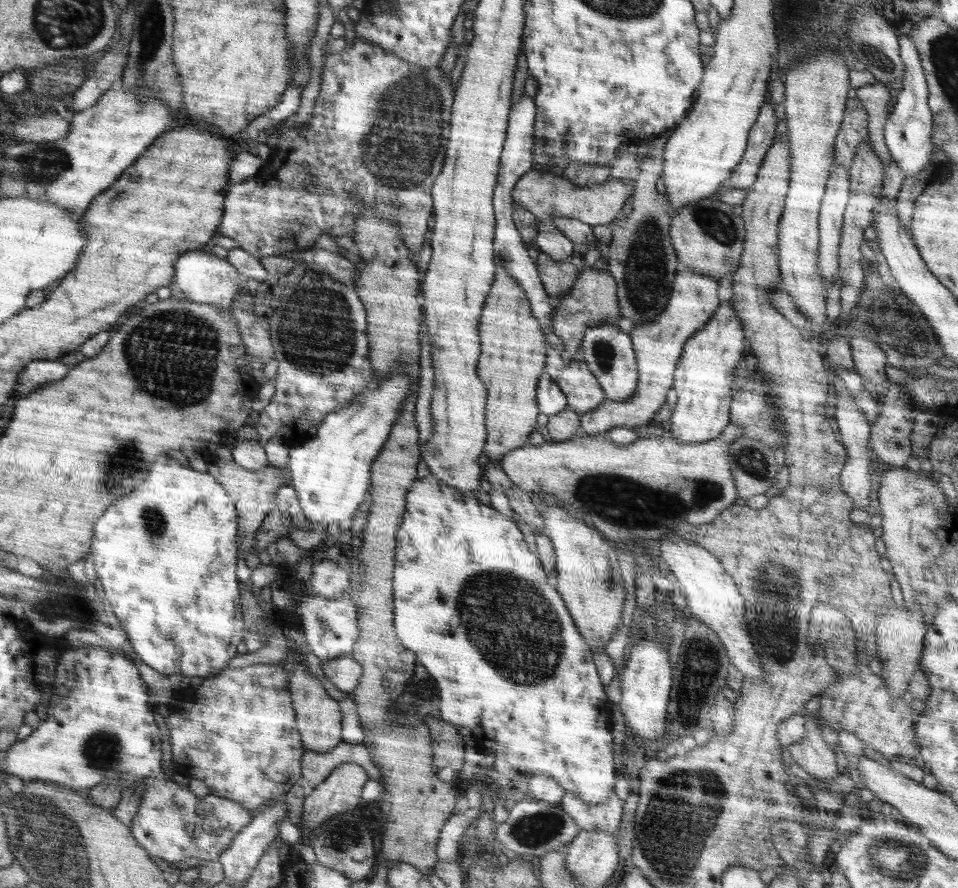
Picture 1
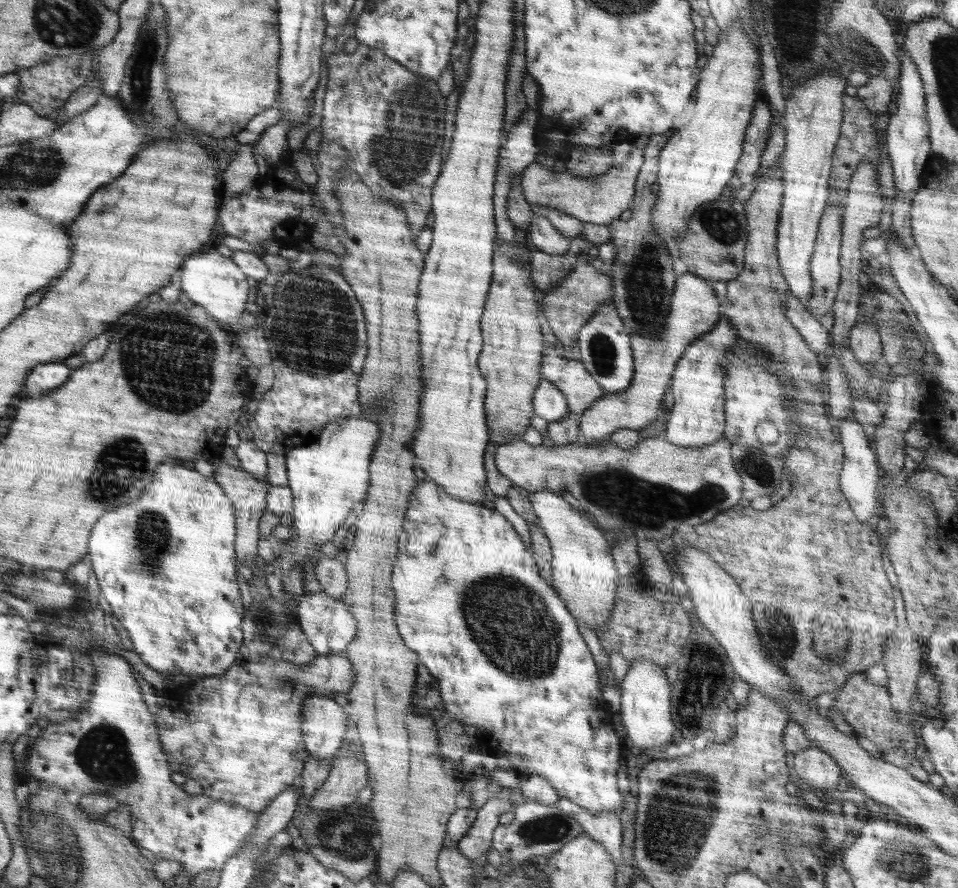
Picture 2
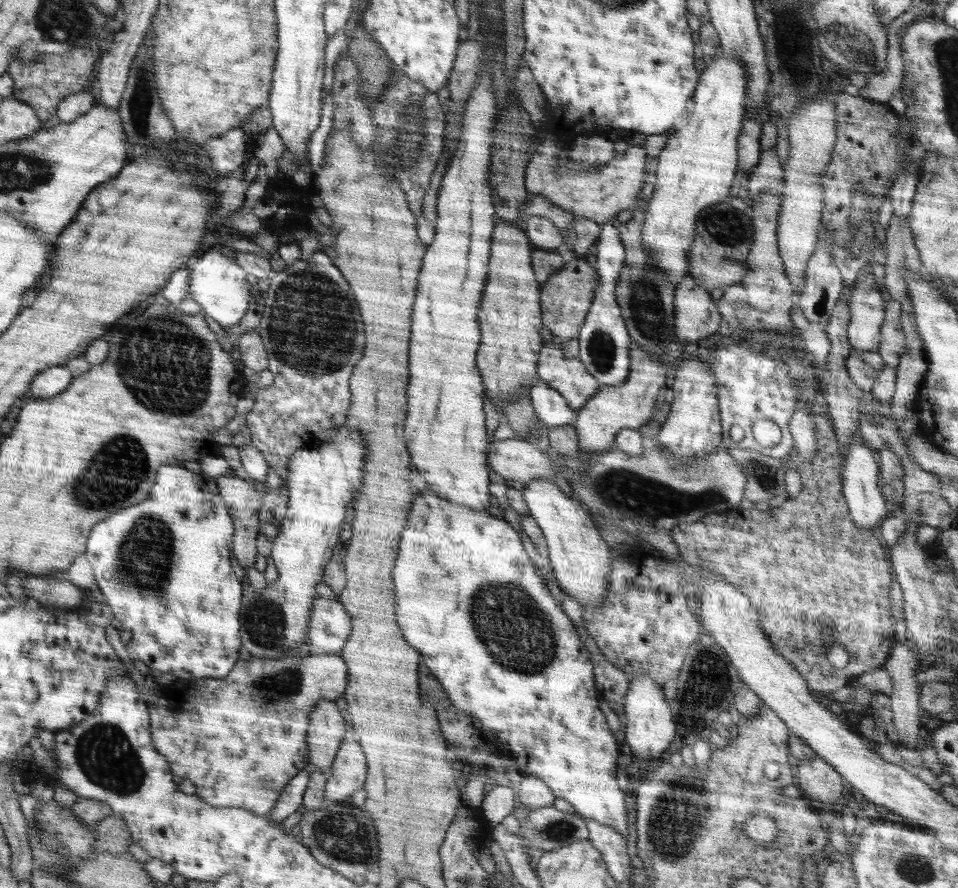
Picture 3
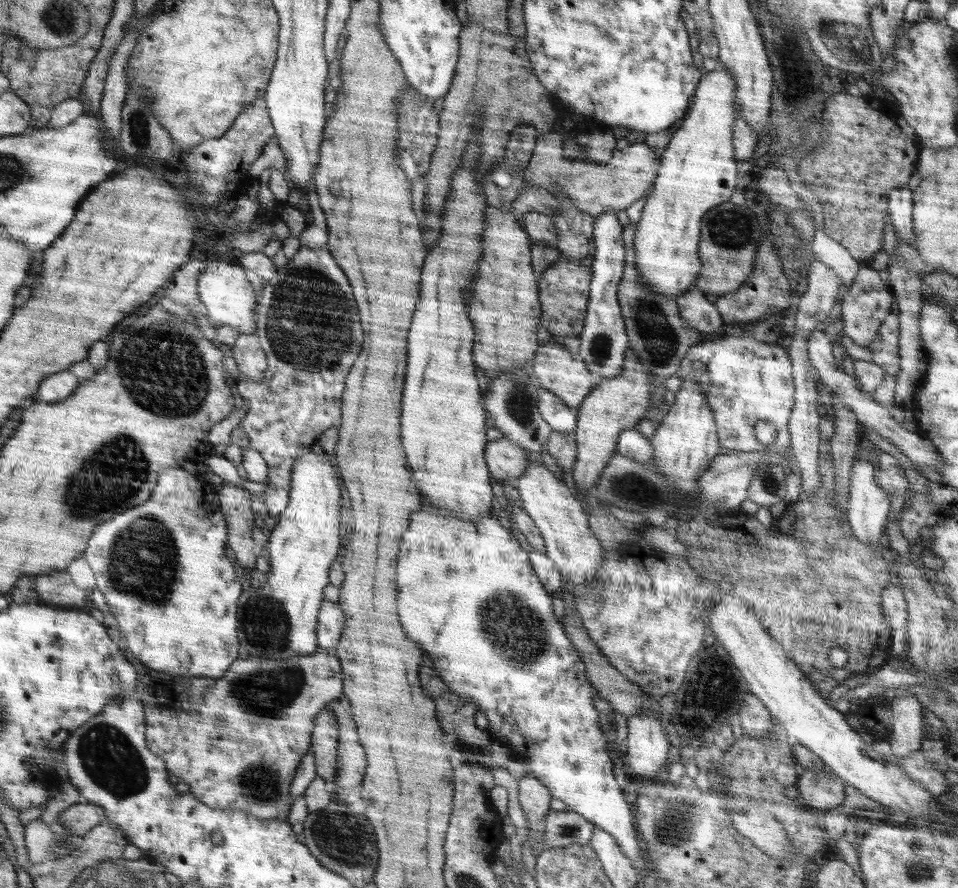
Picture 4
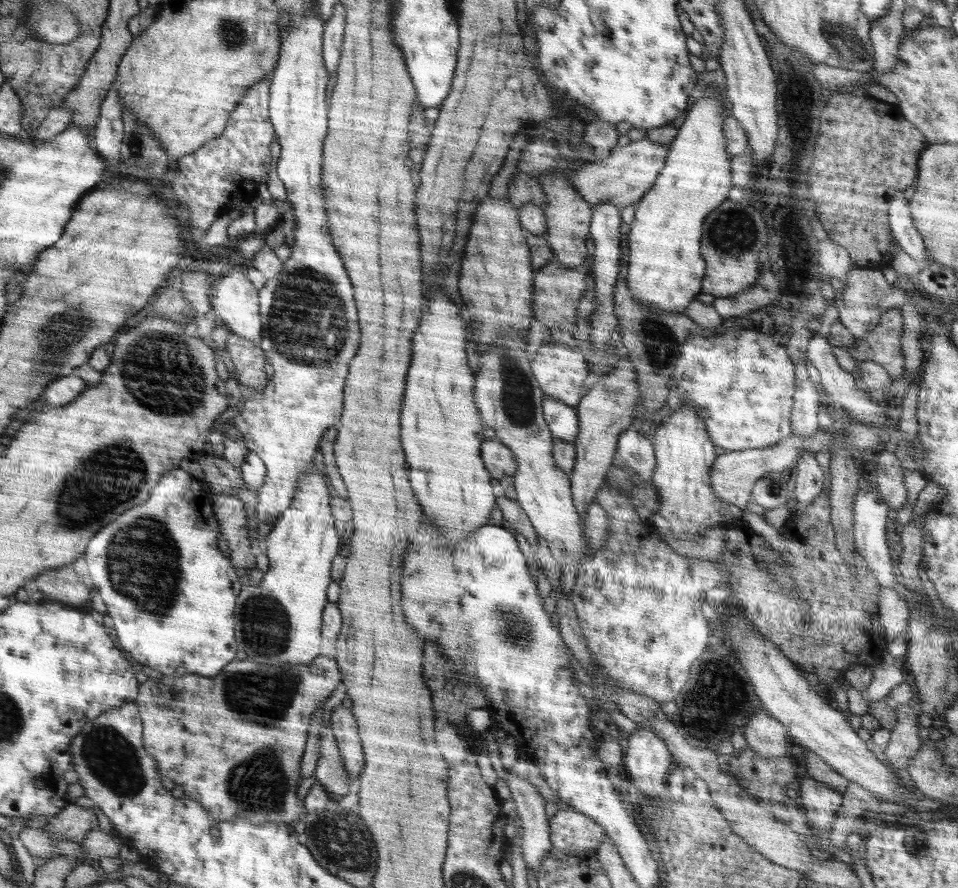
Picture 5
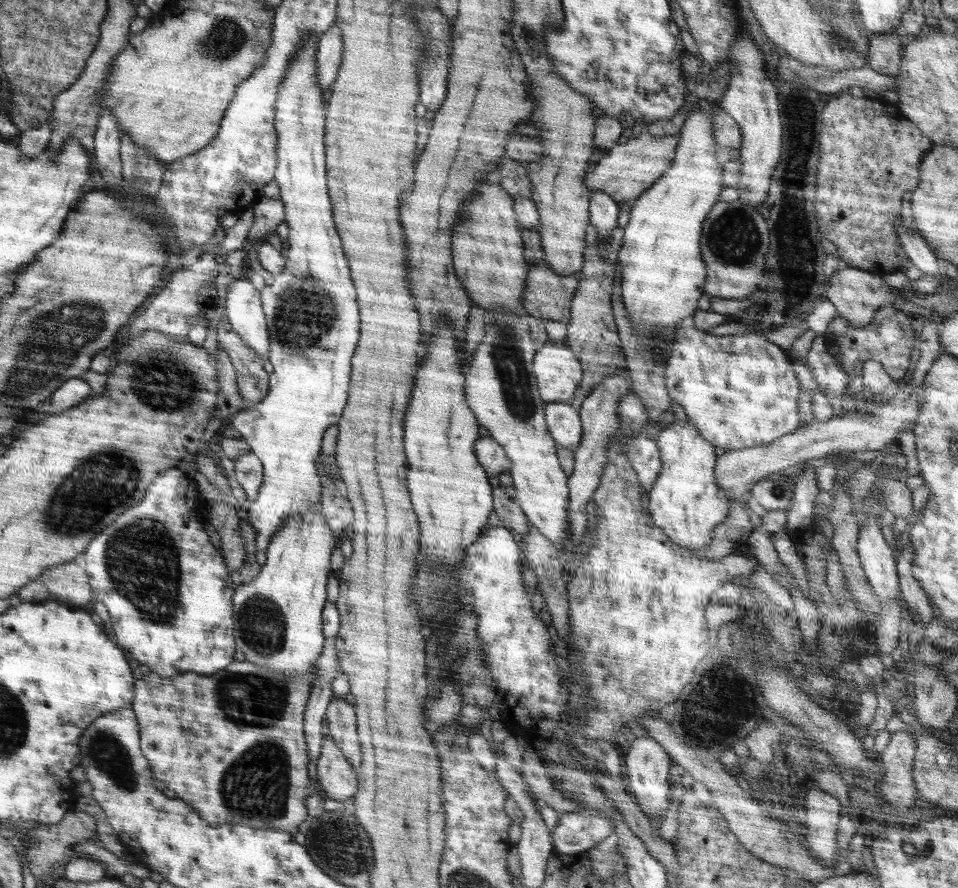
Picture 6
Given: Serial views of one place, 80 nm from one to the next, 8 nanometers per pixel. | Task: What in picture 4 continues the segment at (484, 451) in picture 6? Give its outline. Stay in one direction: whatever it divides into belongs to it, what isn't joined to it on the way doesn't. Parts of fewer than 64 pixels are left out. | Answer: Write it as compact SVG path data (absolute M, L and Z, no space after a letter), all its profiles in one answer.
M504 437L489 442L489 446L485 448L485 460L489 462L494 478L501 482L513 482L520 478L532 463L527 452L518 443Z

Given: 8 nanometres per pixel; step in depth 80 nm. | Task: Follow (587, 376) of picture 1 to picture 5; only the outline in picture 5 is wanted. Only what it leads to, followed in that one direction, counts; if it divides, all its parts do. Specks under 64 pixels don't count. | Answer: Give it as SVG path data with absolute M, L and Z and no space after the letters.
M549 342L534 350L533 373L541 385L542 394L558 399L564 404L575 407L580 402L584 380L589 374L587 362L578 347L570 347L562 342Z

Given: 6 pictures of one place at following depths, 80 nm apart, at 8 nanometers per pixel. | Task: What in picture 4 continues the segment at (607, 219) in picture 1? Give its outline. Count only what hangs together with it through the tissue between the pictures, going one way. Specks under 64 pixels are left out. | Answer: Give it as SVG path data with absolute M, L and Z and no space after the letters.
M553 130L540 133L528 166L524 169L523 180L527 184L535 184L556 195L555 188L573 200L575 207L598 217L607 210L625 210L636 202L652 186L660 166L658 156L645 143L632 143L628 148L615 149L613 155L604 163L590 163L586 160L570 160L563 157L563 137Z

